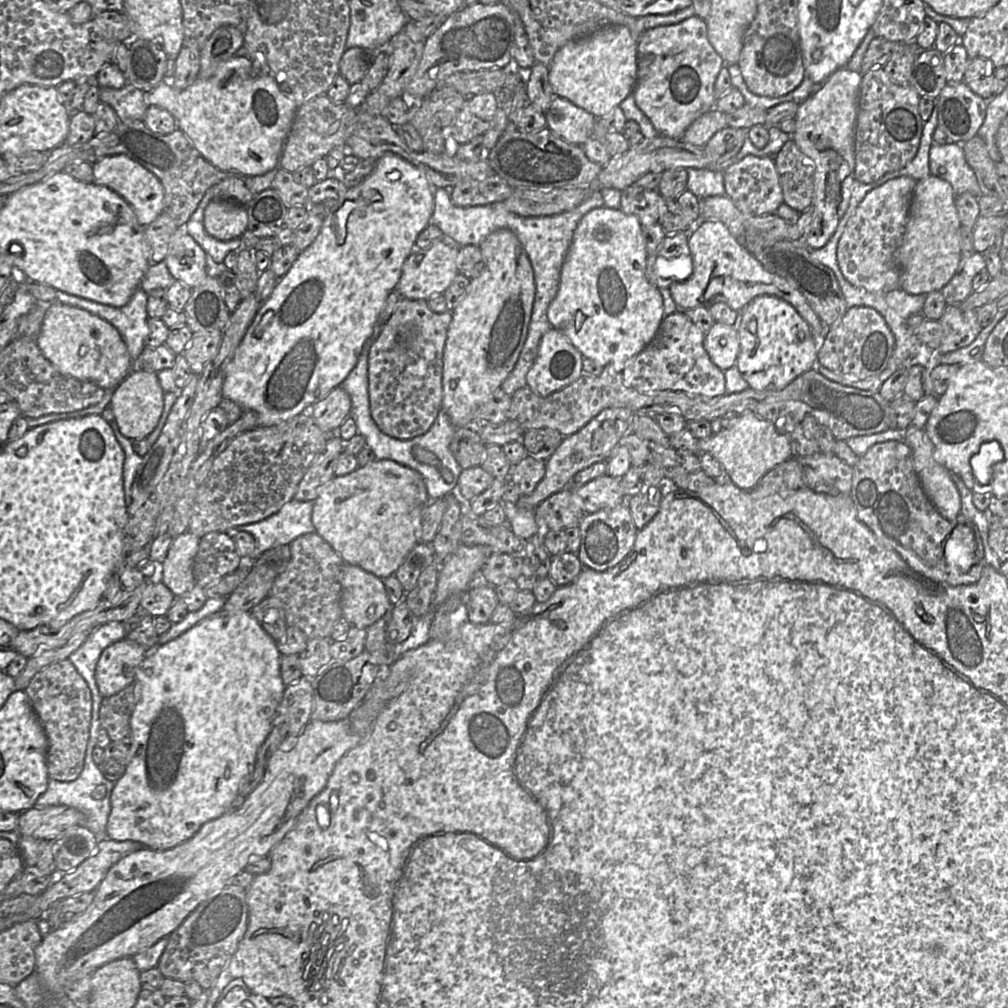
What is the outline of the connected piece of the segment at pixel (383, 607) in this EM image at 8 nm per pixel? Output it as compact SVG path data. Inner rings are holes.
M343 563L340 572L341 609L351 626L366 629L393 607L382 579Z

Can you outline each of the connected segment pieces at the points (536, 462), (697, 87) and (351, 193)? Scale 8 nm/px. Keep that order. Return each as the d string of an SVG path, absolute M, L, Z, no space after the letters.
M529 454L511 465L508 481L519 489L521 496L530 495L545 475L546 461Z
M692 16L678 24L669 26L659 26L656 28L645 30L637 41L637 82L633 90L633 96L637 107L647 116L652 125L659 133L659 136L664 136L672 139L681 139L686 129L700 116L712 110L715 107L716 98L714 95L714 85L717 76L724 67L724 61L720 55L710 44L707 37L707 25L705 20L695 16Z
M387 152L380 157L376 161L373 172L362 183L349 188L343 199L339 199L338 209L325 218L317 238L300 252L289 271L278 280L271 295L259 307L254 320L235 351L232 361L226 368L222 384L223 399L234 402L243 412L255 411L258 415L257 427L271 427L309 411L316 402L325 398L332 389L340 386L355 367L365 342L372 336L386 299L395 290L399 282L403 263L415 248L417 236L430 224L434 210L434 190L435 188L429 183L424 172L399 155Z

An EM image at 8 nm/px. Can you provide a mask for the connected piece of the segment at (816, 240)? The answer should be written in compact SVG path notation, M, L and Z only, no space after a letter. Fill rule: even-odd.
M845 67L836 70L824 83L817 86L815 93L799 105L795 115L796 128L791 139L814 167L814 219L806 241L809 249L820 249L827 244L849 205L855 181L854 141L861 80L860 72Z

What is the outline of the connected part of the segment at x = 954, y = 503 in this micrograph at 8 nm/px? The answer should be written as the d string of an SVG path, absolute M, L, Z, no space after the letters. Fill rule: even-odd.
M910 424L905 442L913 453L913 465L923 490L940 514L954 520L961 510L961 498L951 472L934 459L934 445L924 428Z

